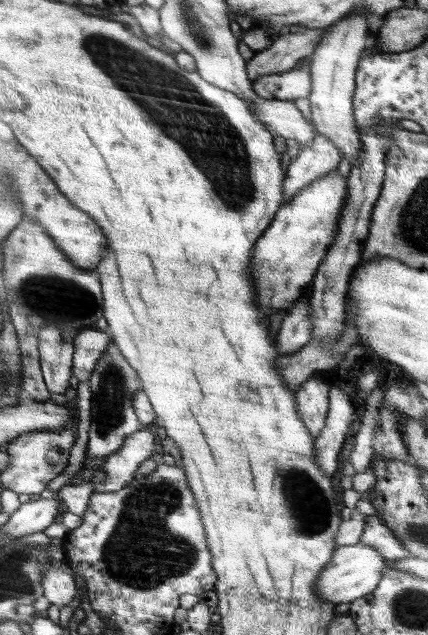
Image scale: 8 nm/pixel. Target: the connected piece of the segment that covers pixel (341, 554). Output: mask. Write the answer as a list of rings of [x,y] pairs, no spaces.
[[[355,543],[352,546],[336,548],[332,555],[332,561],[320,575],[319,582],[316,583],[315,594],[323,601],[336,603],[342,608],[346,608],[355,599],[371,594],[379,586],[386,570],[386,559],[380,556],[376,548],[364,546],[363,543]]]

